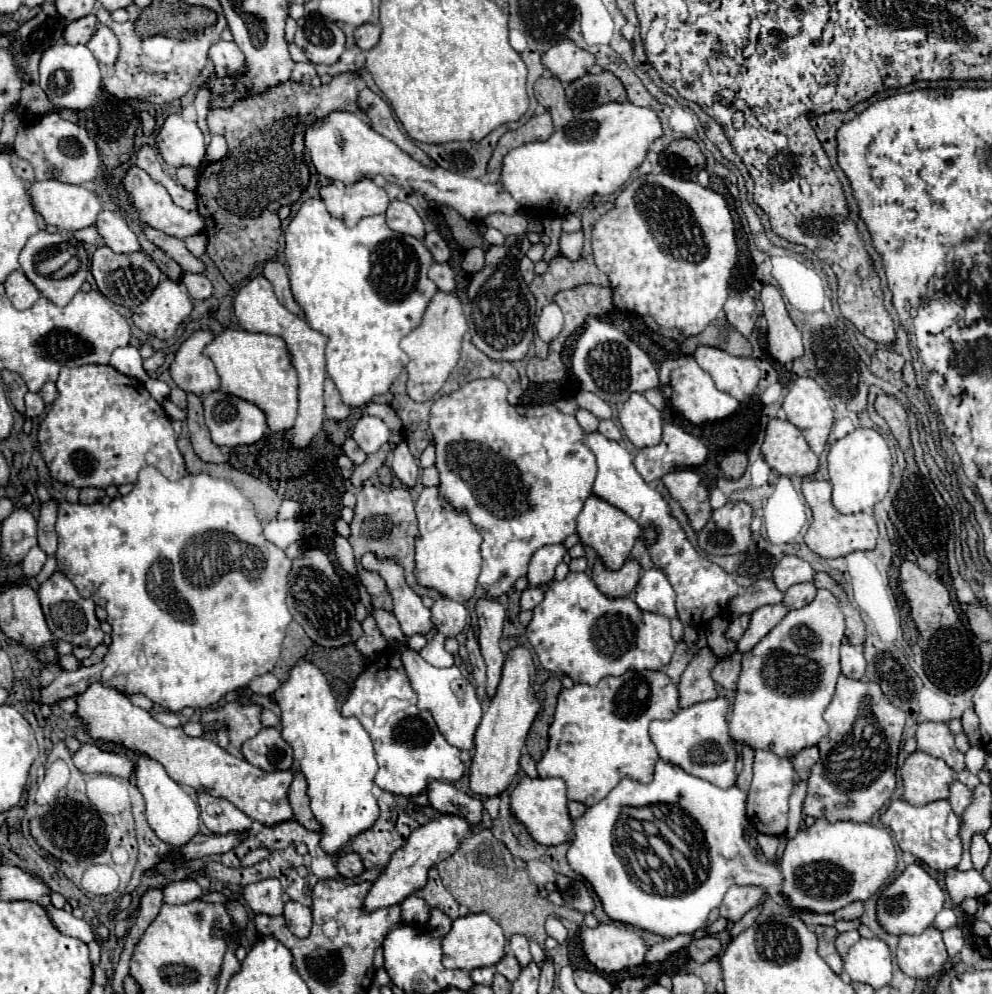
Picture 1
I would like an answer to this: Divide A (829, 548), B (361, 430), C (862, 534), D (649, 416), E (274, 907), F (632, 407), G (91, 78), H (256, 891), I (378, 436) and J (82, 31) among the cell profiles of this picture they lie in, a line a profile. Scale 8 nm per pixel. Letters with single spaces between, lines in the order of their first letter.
A C
B I
D F
E H
G
J

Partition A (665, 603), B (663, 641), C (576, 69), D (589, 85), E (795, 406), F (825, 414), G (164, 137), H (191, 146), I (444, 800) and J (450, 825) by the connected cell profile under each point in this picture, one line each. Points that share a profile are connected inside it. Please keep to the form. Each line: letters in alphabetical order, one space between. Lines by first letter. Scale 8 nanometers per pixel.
A
B
C
D
E F
G H
I
J

